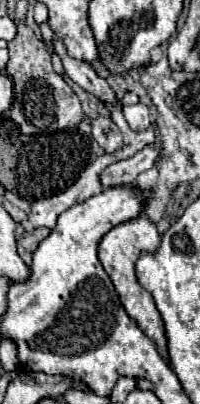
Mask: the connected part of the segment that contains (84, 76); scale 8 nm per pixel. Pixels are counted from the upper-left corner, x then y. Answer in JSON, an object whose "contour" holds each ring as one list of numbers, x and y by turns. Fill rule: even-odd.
{"contour":[[53,41,51,47,55,47,57,55,59,55,61,61,63,61,65,73,67,73,77,85,81,85,85,91,89,91,89,93,93,93,95,97,99,97,103,103,111,103,111,105,115,105,115,107,121,109,121,101,117,99,115,91,113,91,113,89,107,85,107,81,101,79,87,63,69,57,67,51,65,51,65,47,63,47,63,43,59,43,59,41]]}

